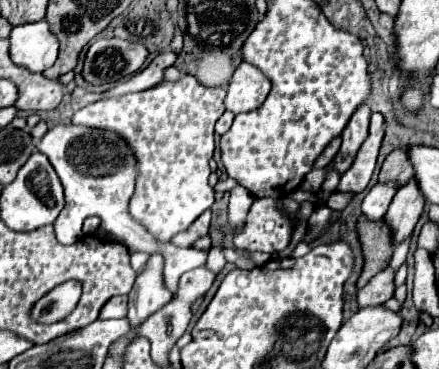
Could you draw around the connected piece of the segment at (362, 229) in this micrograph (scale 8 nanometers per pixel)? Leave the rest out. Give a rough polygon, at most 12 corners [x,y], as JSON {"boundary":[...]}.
{"boundary":[[357,219],[363,253],[361,289],[389,265],[393,247],[385,221]]}

